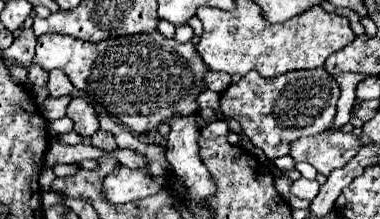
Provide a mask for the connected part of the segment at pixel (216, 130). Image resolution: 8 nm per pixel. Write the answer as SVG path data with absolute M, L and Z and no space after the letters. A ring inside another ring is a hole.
M216 120L216 122L210 122L200 134L204 138L218 138L218 136L226 136L228 132L230 132L230 126L226 122L222 122L222 120Z

